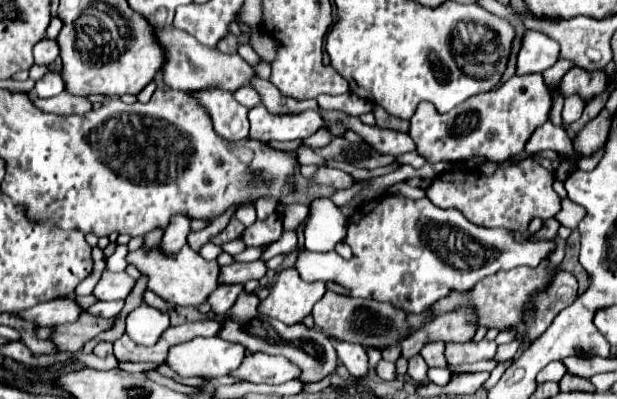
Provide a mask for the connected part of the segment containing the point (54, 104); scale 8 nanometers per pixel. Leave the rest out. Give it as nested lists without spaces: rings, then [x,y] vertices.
[[[63,91],[59,97],[51,97],[51,99],[39,99],[33,93],[29,93],[29,99],[35,107],[39,107],[45,113],[57,113],[57,115],[83,115],[87,111],[91,111],[91,103],[85,97],[75,97],[67,91]]]

